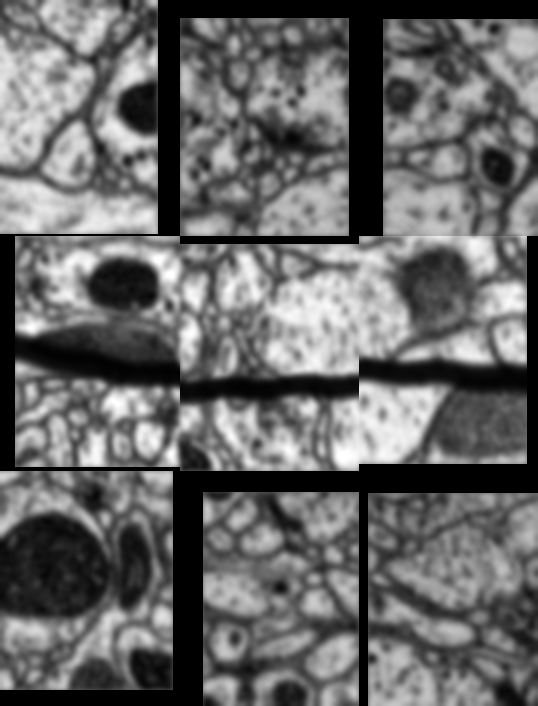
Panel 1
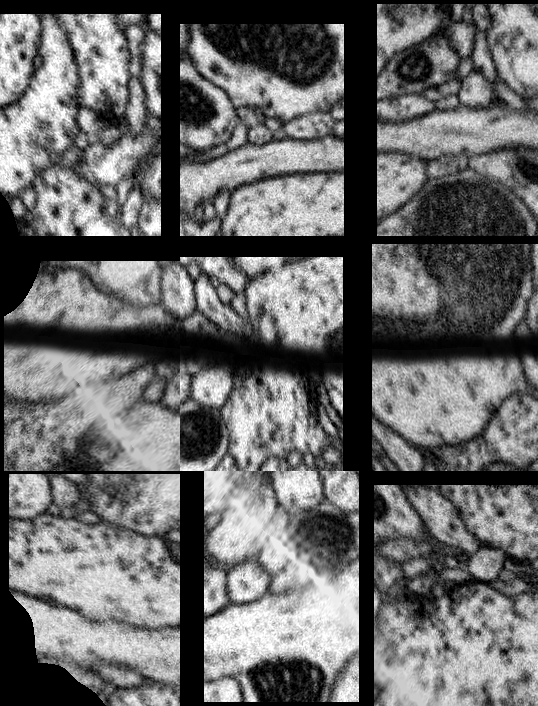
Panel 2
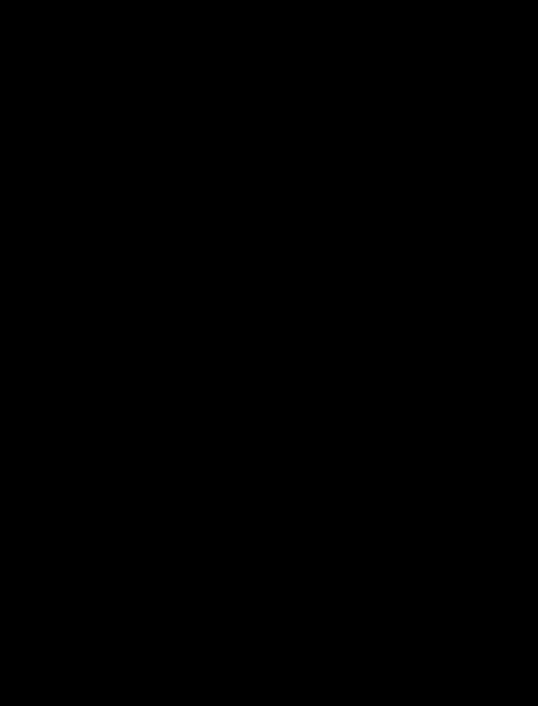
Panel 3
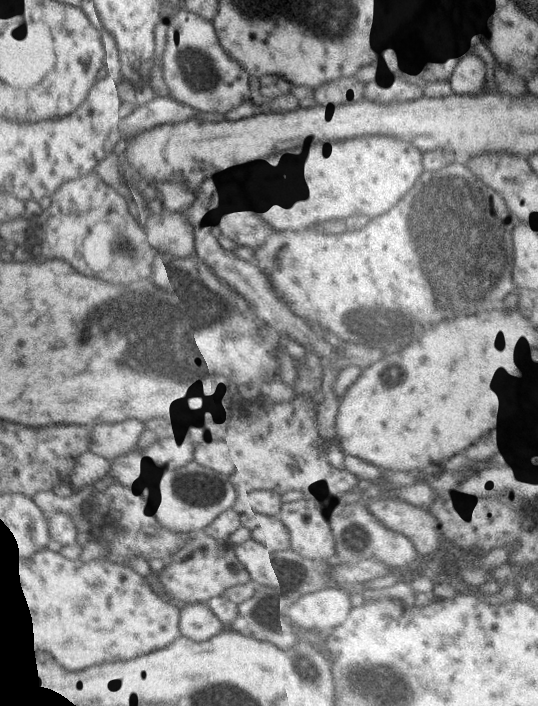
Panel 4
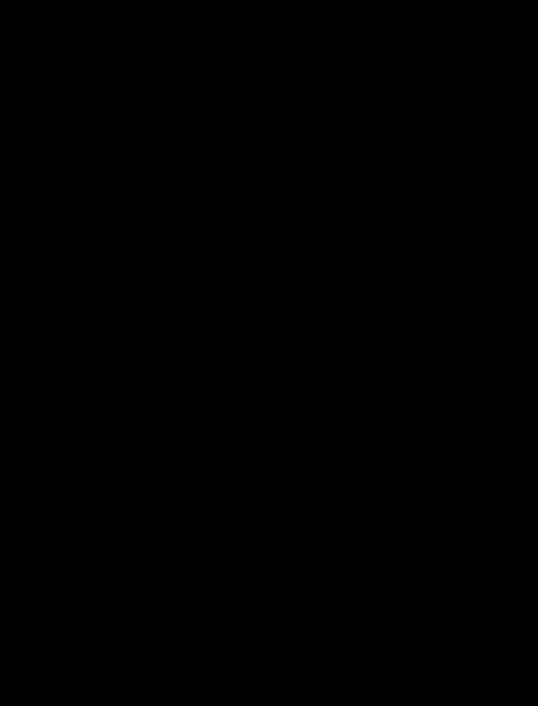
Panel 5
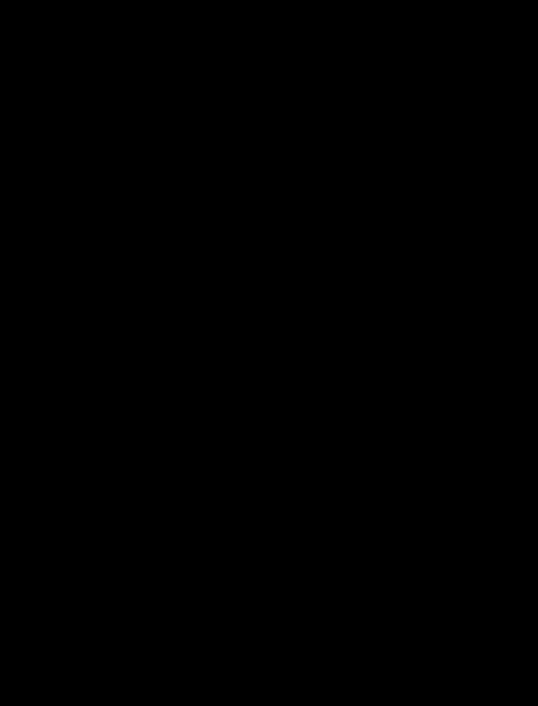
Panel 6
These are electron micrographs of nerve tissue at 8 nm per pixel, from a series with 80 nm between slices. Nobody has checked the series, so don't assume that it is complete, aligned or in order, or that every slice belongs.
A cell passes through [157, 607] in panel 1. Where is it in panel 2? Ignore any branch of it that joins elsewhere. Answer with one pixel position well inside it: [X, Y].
[245, 583]

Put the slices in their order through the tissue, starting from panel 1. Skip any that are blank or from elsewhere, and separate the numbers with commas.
1, 4, 2

